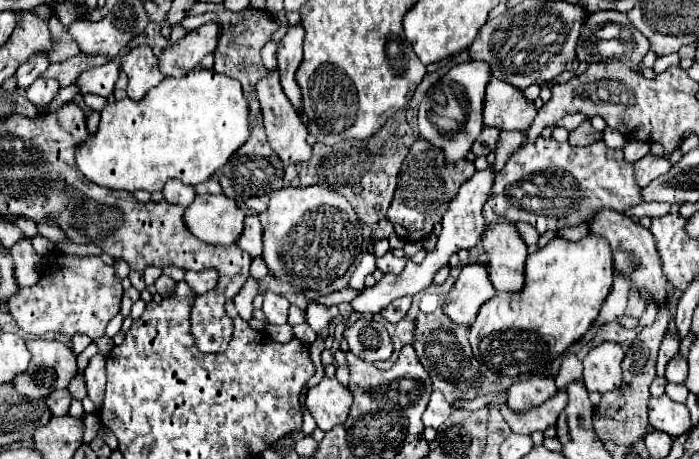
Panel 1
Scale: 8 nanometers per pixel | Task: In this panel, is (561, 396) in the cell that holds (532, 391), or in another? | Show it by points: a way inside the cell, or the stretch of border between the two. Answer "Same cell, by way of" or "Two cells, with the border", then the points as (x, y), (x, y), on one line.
Two cells, with the border (506, 403), (515, 412), (529, 411), (531, 408), (548, 402), (549, 398), (557, 394), (558, 390)

